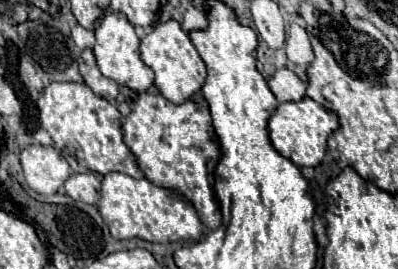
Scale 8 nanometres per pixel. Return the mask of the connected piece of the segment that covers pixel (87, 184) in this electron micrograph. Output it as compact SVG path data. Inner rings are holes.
M91 172L71 174L69 180L65 182L65 192L71 198L79 202L87 202L87 204L97 204L99 190L101 190L101 182Z

